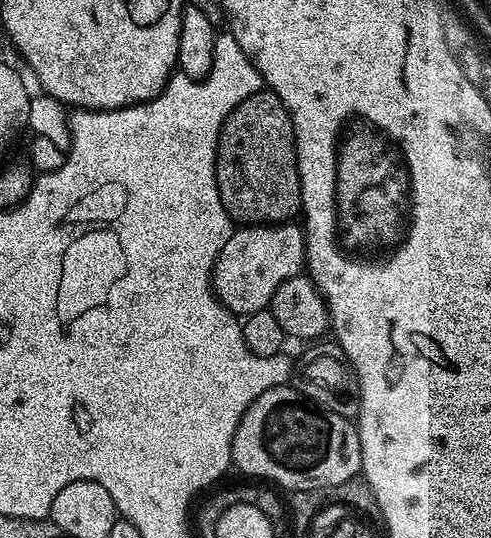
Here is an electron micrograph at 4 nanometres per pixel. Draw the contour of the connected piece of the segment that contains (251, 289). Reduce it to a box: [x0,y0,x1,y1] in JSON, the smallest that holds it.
[214,221,306,316]

